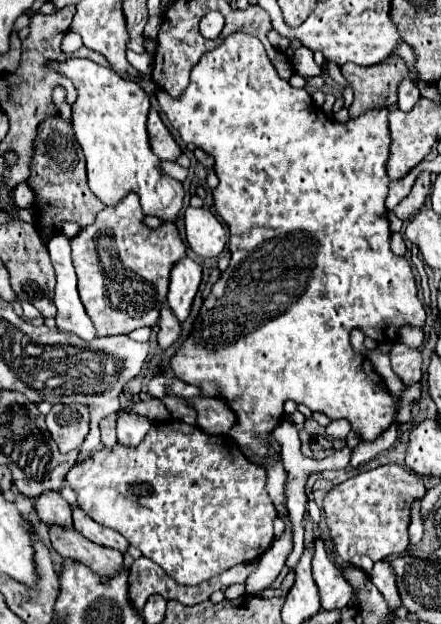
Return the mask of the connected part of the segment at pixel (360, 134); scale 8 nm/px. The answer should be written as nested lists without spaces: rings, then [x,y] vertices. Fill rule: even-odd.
[[[233,33],[229,37],[225,37],[225,41],[221,43],[221,47],[205,53],[199,61],[199,65],[193,67],[191,71],[191,81],[187,85],[187,89],[173,99],[169,93],[165,93],[163,89],[155,91],[155,97],[161,105],[161,109],[167,113],[169,123],[179,131],[181,139],[189,145],[193,143],[195,147],[203,149],[205,153],[213,155],[215,159],[215,173],[219,177],[219,185],[213,189],[213,201],[215,201],[215,209],[221,215],[221,219],[229,225],[229,251],[231,255],[229,267],[223,271],[223,275],[215,281],[209,297],[203,299],[203,305],[199,309],[197,319],[193,321],[193,329],[189,333],[189,337],[183,341],[183,345],[179,347],[179,351],[173,355],[171,359],[171,371],[177,379],[197,385],[203,393],[203,397],[215,397],[215,399],[223,399],[229,409],[235,413],[237,421],[229,431],[229,437],[235,439],[243,449],[251,451],[255,457],[259,457],[257,465],[261,469],[265,469],[267,479],[265,479],[265,489],[275,505],[275,511],[279,515],[279,519],[285,523],[285,531],[281,537],[277,537],[271,547],[265,551],[265,555],[261,555],[261,561],[257,565],[257,569],[249,575],[249,579],[245,581],[247,593],[255,595],[261,593],[263,589],[271,587],[273,581],[277,579],[277,575],[281,573],[289,553],[293,551],[293,523],[291,523],[291,515],[287,511],[287,495],[285,495],[285,483],[287,483],[287,471],[283,467],[283,459],[279,453],[275,453],[269,447],[269,437],[273,433],[273,429],[283,421],[283,405],[285,401],[293,399],[295,403],[307,405],[311,411],[321,411],[325,413],[329,419],[347,419],[353,425],[353,431],[357,431],[363,439],[371,441],[375,439],[381,431],[385,431],[393,421],[405,423],[409,421],[409,411],[411,411],[411,403],[419,399],[421,395],[421,385],[415,383],[411,387],[403,389],[401,395],[401,409],[397,411],[393,397],[387,393],[387,387],[383,383],[383,379],[379,377],[379,373],[373,369],[371,361],[367,361],[367,357],[355,355],[355,351],[351,349],[349,343],[349,333],[353,329],[361,329],[367,337],[373,337],[377,343],[381,341],[395,341],[397,339],[397,329],[405,323],[409,325],[417,325],[423,327],[425,323],[425,309],[421,305],[421,301],[417,299],[417,287],[415,287],[415,277],[411,271],[411,265],[405,257],[397,257],[391,247],[391,231],[389,231],[389,219],[387,219],[387,209],[385,209],[385,197],[389,191],[389,177],[387,177],[387,157],[389,157],[389,111],[387,109],[369,109],[363,115],[359,115],[357,119],[349,119],[345,123],[339,123],[335,119],[329,119],[325,115],[325,111],[321,107],[317,107],[311,99],[311,95],[305,89],[295,89],[291,87],[285,79],[277,77],[271,61],[267,59],[265,51],[261,51],[263,45],[261,41],[257,41],[257,37],[253,35],[241,35],[241,33]]]

